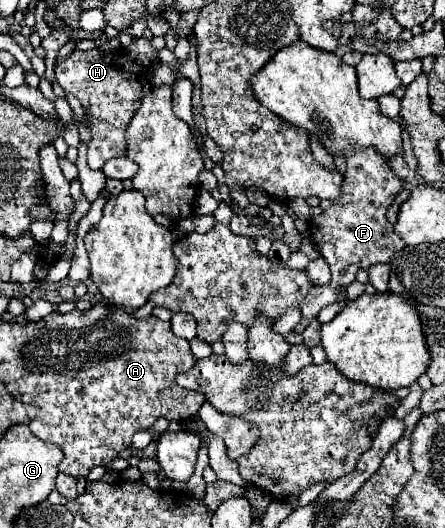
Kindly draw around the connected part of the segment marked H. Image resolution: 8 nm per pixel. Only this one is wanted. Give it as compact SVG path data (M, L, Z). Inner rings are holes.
M134 38L130 46L122 46L114 52L100 52L98 48L86 52L74 50L66 60L56 64L58 84L66 92L74 94L88 114L92 132L88 142L88 166L92 170L100 170L110 158L126 154L126 128L134 112L140 108L142 98L152 90L152 84L148 82L148 70L152 66L150 60L158 62L158 50L152 48L150 40ZM138 64L144 64L144 68Z

